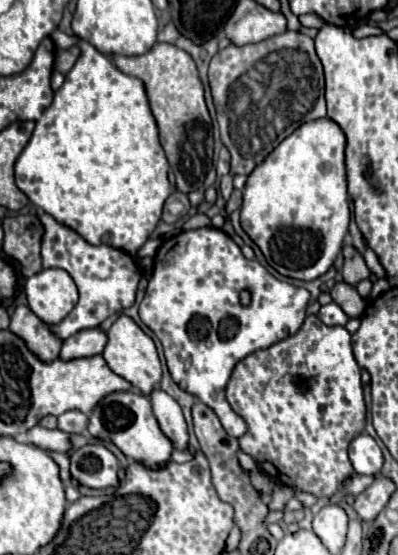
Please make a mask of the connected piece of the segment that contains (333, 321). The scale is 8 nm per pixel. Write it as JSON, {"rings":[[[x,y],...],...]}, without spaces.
{"rings":[[[334,302],[324,304],[324,306],[320,308],[320,312],[318,312],[318,318],[320,318],[326,326],[344,326],[344,324],[348,322],[348,316],[344,314],[344,310],[342,310],[338,304],[334,304]]]}

